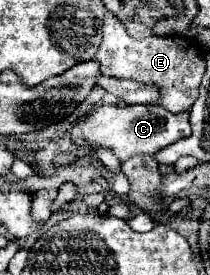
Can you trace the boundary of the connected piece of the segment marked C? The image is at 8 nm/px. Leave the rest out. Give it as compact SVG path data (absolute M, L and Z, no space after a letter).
M102 105L74 125L72 143L92 151L100 147L110 149L118 161L126 161L132 155L154 155L170 143L190 137L188 115L190 113L170 113L160 105Z

